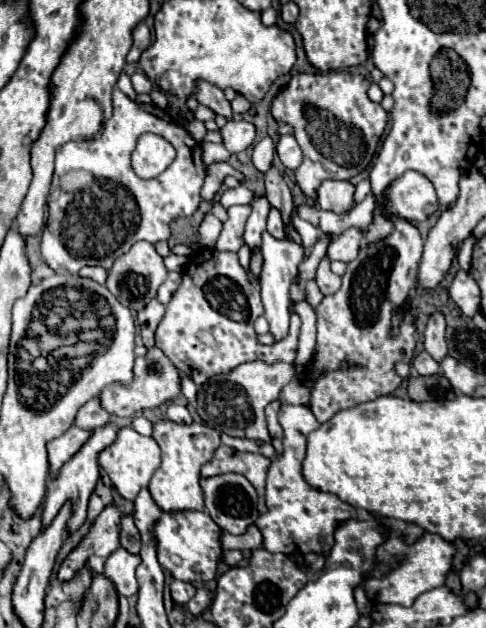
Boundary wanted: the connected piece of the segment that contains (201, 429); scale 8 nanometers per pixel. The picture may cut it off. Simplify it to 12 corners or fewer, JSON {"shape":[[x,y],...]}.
{"shape":[[154,424],[150,480],[166,510],[204,510],[200,468],[220,446],[206,424]]}

